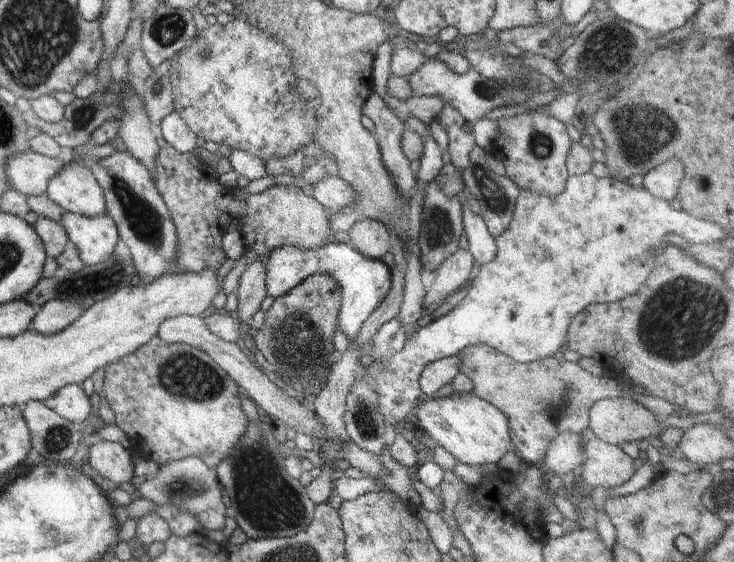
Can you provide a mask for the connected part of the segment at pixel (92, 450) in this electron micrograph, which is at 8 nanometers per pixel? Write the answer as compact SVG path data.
M100 441L90 444L87 460L100 476L111 480L113 484L130 487L130 480L134 475L131 450L112 441Z

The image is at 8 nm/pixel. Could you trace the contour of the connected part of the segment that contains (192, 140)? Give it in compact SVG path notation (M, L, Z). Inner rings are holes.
M174 110L165 116L161 122L162 136L179 153L186 154L198 147L198 139L195 132L182 120L182 117Z

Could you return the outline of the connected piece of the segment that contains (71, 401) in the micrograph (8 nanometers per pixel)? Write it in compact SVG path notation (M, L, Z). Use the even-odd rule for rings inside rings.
M72 383L63 386L58 392L49 396L43 403L73 423L84 422L86 425L94 418L95 408L90 405L89 396L82 386Z

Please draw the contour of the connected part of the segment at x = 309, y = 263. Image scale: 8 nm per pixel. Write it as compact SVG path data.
M344 238L328 241L323 247L299 249L284 245L274 249L265 260L266 288L272 298L284 296L299 282L314 273L327 273L333 276L341 286L341 309L339 312L339 329L354 342L364 321L387 296L391 287L391 270L381 260L367 257L358 252Z

